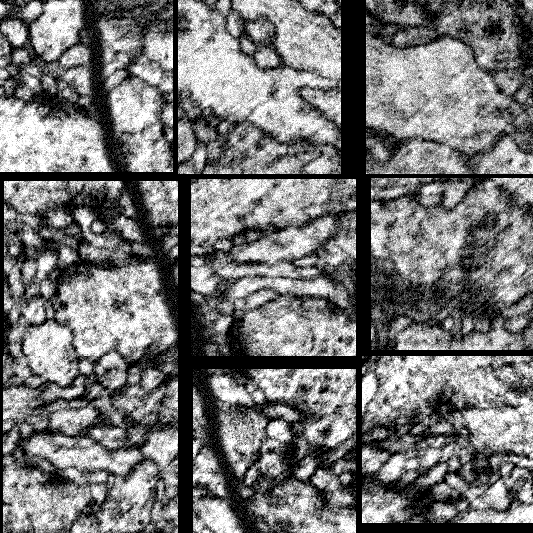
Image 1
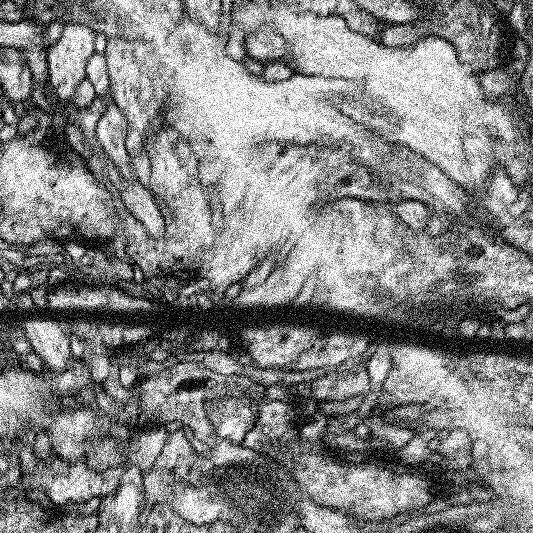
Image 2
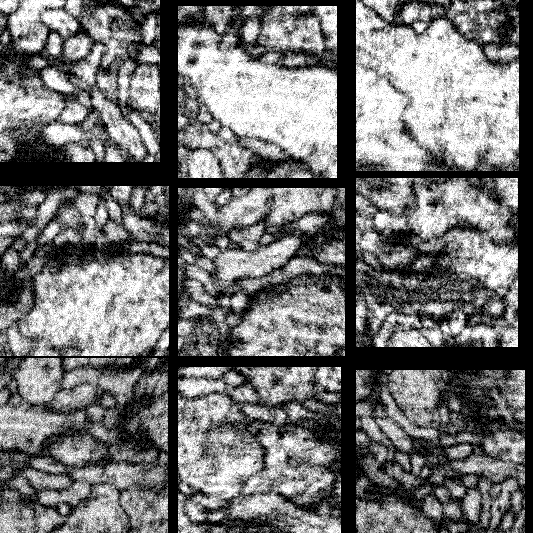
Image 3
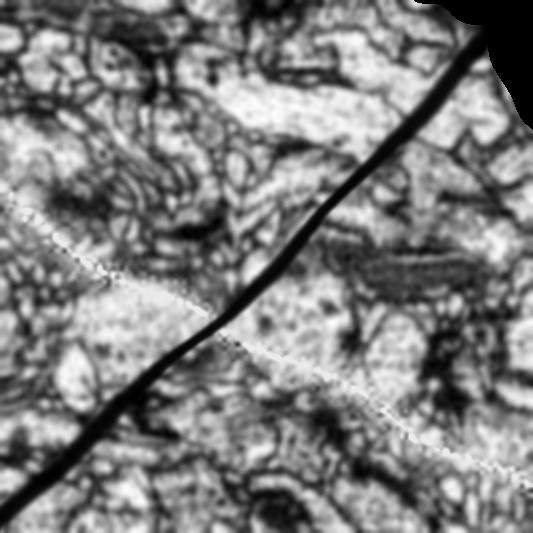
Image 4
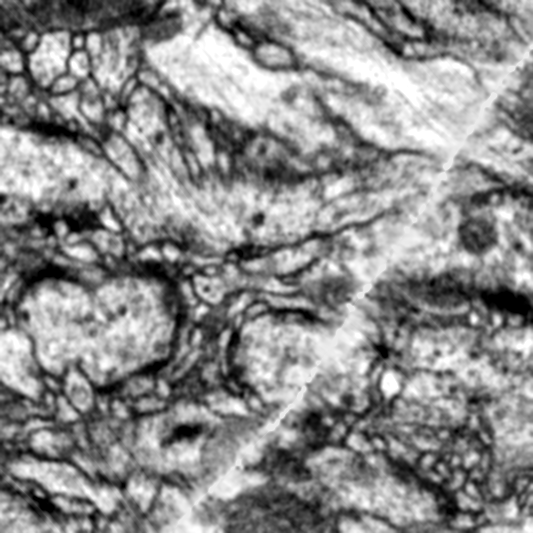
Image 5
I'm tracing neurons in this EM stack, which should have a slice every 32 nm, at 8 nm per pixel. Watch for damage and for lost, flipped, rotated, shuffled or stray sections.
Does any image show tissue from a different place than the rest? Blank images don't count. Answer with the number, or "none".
none

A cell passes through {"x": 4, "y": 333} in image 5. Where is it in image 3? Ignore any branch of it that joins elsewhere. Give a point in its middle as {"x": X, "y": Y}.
{"x": 40, "y": 373}

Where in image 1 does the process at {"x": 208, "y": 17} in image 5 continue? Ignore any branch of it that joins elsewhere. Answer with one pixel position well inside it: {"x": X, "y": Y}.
{"x": 189, "y": 41}

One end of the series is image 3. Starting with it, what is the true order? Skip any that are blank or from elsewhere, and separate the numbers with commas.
3, 4, 2, 1, 5

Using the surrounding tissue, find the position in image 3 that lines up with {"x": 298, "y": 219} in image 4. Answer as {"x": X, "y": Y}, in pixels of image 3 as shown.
{"x": 281, "y": 238}

